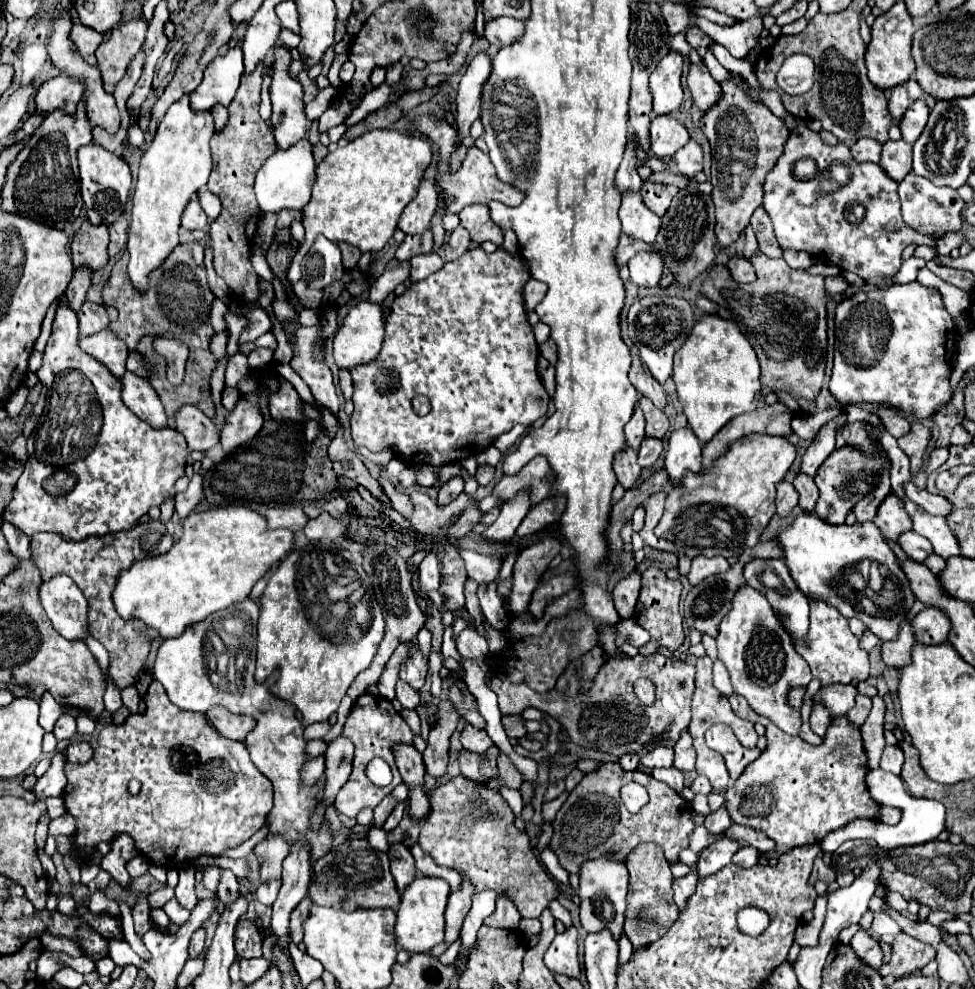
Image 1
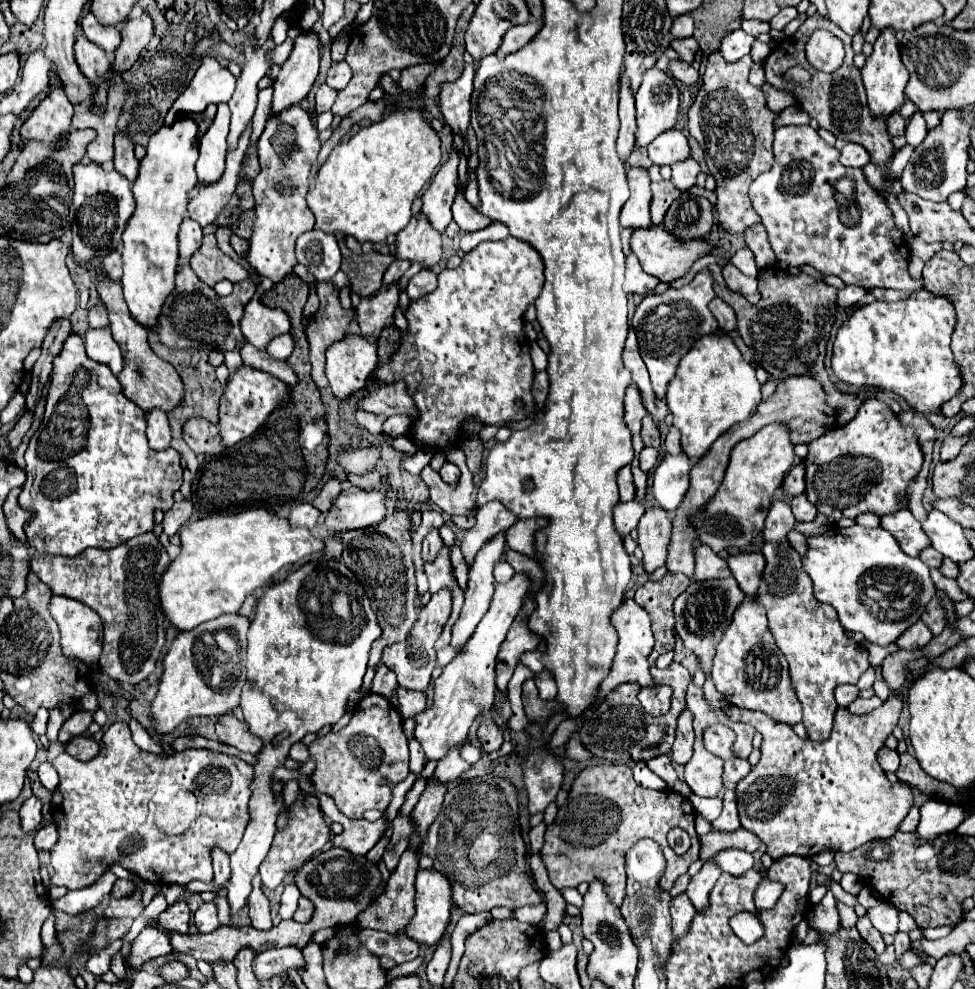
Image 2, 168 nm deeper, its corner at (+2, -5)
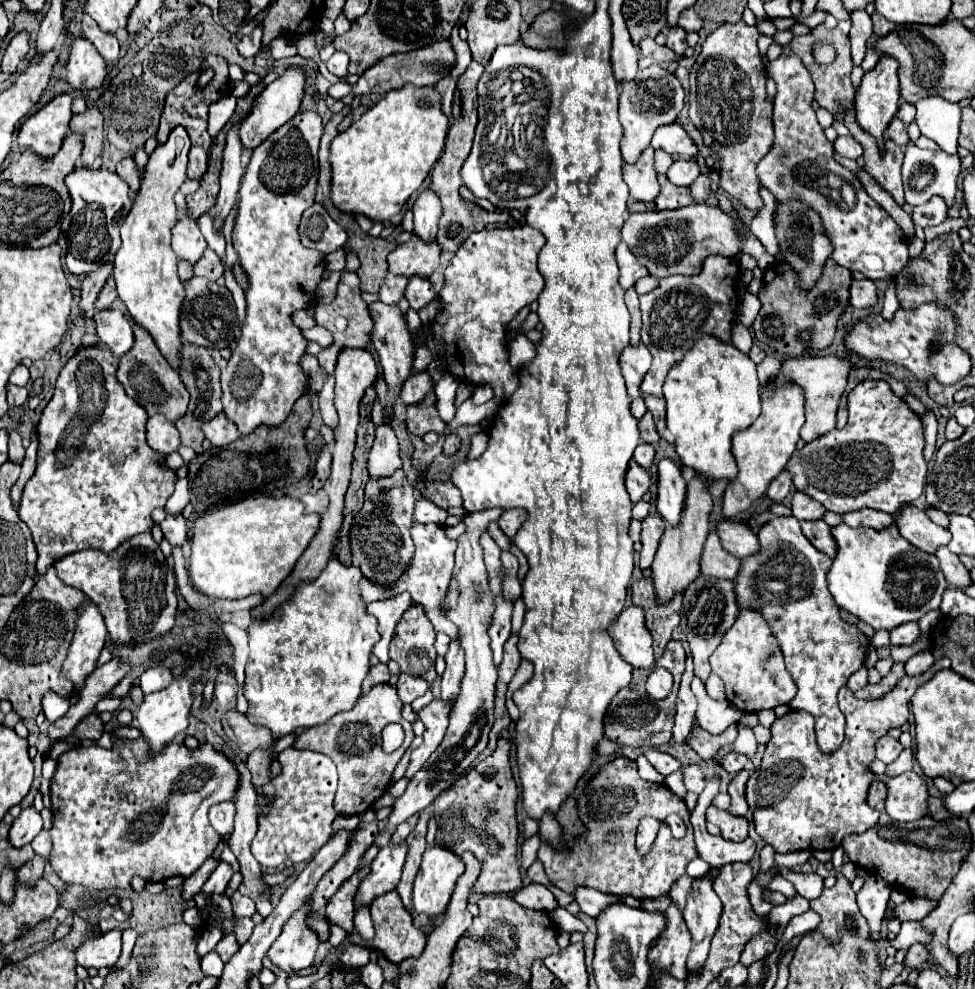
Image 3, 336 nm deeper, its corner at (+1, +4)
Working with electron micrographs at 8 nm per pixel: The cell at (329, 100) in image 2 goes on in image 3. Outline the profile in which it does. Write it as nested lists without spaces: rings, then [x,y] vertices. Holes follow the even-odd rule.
[[[339,81],[339,83],[335,83],[335,85],[329,87],[329,95],[333,99],[343,99],[343,97],[351,95],[351,85],[347,81]]]

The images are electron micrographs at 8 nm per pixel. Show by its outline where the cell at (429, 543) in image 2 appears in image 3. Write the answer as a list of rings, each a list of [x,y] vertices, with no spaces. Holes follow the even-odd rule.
[[[425,497],[417,499],[415,503],[415,521],[417,523],[445,523],[447,511],[437,507],[435,503],[427,501]]]

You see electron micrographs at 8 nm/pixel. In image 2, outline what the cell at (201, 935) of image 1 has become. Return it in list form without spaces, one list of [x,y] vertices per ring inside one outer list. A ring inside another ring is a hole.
[[[212,902],[202,904],[202,906],[196,910],[196,914],[194,914],[194,924],[196,924],[196,928],[198,928],[200,934],[214,932],[214,930],[220,926],[220,922],[218,922],[218,918],[216,918],[216,906],[214,906]]]

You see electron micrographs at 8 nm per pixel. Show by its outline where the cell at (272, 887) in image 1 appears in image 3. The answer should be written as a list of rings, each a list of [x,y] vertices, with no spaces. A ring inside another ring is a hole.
[[[289,747],[279,753],[277,761],[281,763],[281,775],[271,781],[271,787],[263,787],[263,795],[275,795],[275,799],[271,799],[269,815],[259,815],[259,829],[251,841],[253,857],[267,869],[311,859],[333,835],[331,825],[337,817],[333,811],[337,769],[327,755]]]

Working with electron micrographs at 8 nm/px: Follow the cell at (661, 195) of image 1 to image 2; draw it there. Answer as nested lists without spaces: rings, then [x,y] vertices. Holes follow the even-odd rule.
[[[652,182],[652,222],[654,226],[658,226],[666,214],[666,210],[670,208],[670,204],[680,196],[682,192],[678,188],[674,188],[672,182]]]

